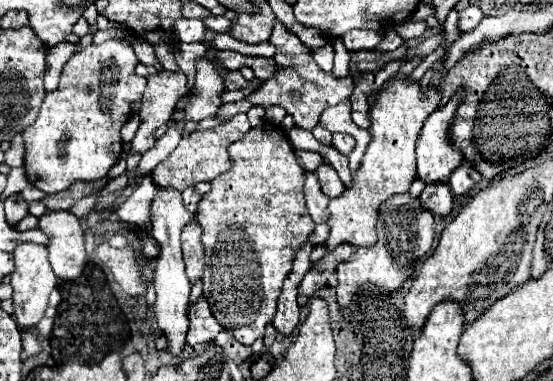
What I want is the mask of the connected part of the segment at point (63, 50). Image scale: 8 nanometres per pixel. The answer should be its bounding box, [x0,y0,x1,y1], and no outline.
[46,42,76,92]

